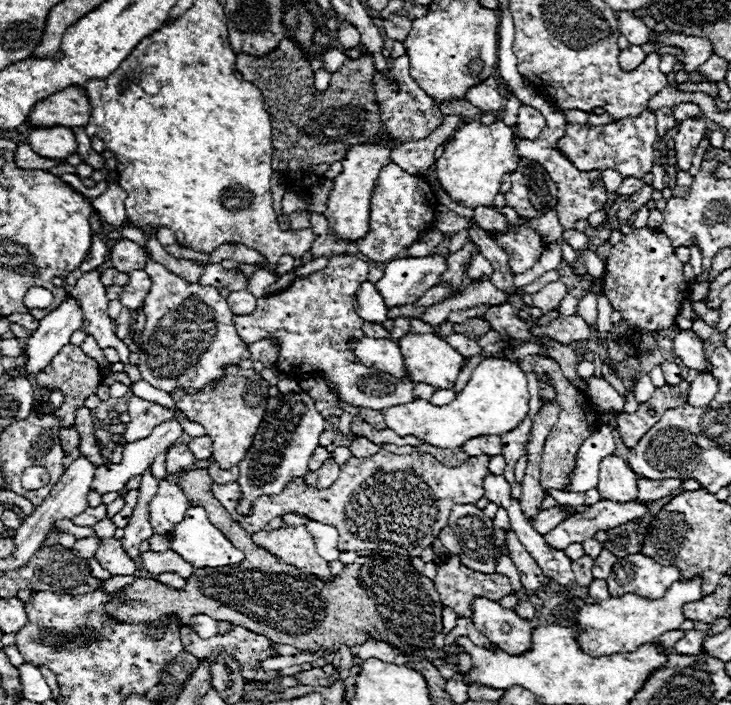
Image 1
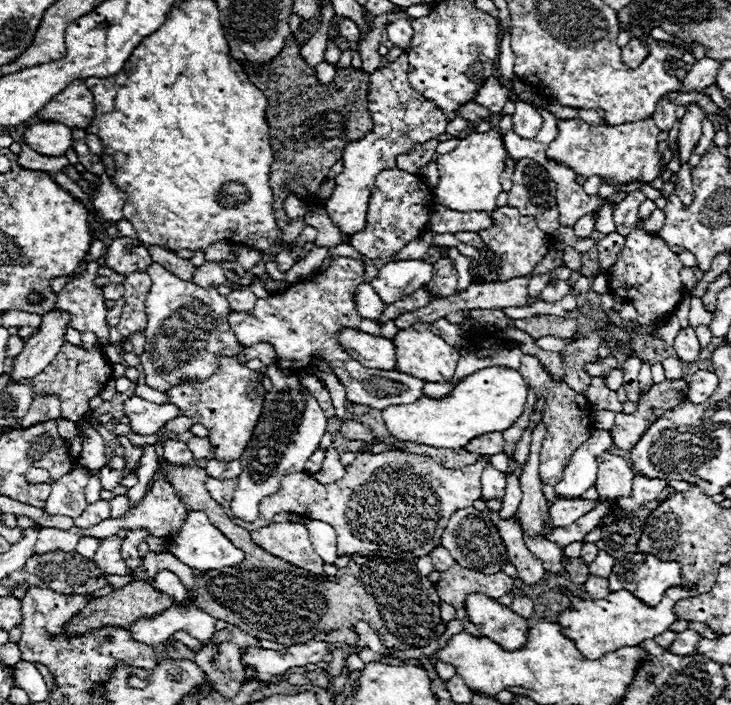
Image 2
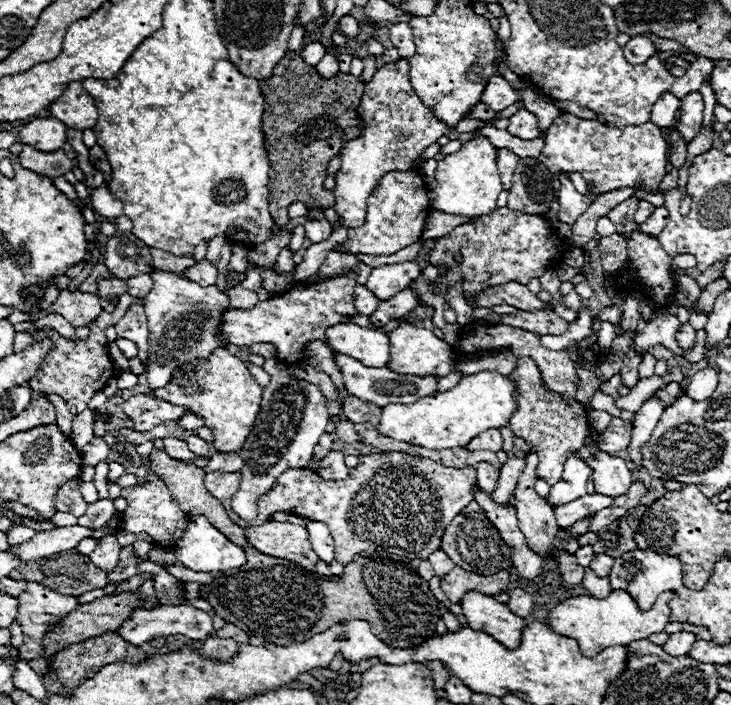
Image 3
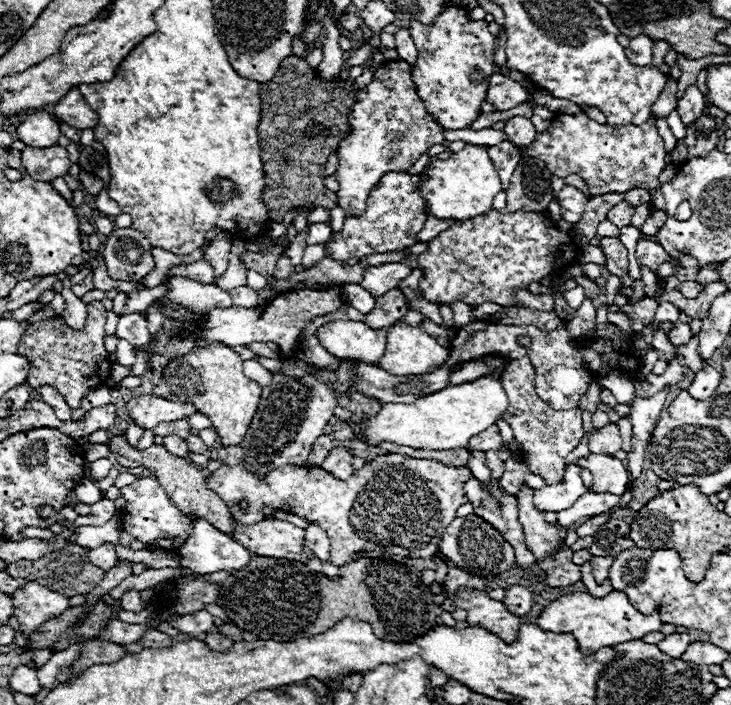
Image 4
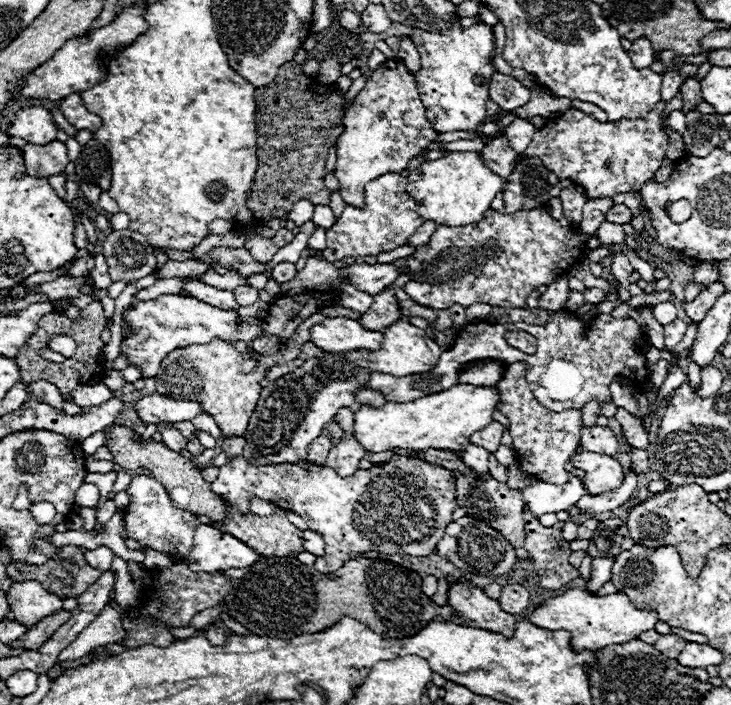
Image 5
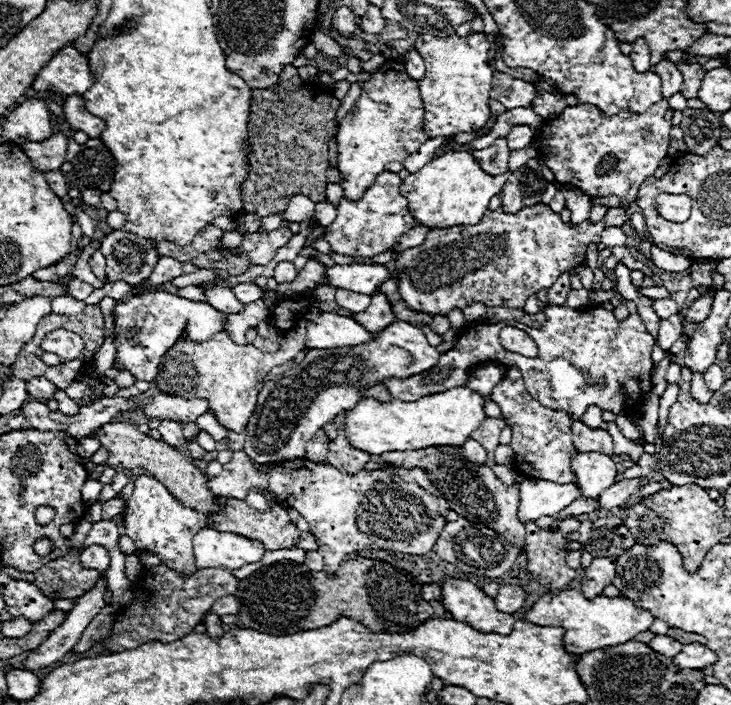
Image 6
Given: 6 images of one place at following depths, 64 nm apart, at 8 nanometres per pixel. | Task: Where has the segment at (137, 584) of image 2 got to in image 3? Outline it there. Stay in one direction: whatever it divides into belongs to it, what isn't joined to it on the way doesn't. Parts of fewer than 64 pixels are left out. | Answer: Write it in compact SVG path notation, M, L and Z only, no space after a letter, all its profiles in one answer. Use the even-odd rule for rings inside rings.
M140 588L132 590L132 592L122 592L122 594L110 594L110 596L102 596L90 604L80 604L76 610L72 610L72 614L68 614L68 618L64 618L64 622L60 622L60 626L52 628L48 632L48 638L44 640L44 646L46 646L46 654L54 654L56 650L68 646L68 644L76 644L76 642L82 642L86 638L92 638L92 636L98 636L102 632L108 632L108 630L118 630L126 620L132 618L132 612L134 608L144 608L144 602L140 598Z

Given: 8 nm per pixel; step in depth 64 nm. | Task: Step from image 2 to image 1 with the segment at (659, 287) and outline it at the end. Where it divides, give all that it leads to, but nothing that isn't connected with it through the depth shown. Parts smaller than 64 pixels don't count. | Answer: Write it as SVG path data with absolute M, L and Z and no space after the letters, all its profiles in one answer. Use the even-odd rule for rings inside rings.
M644 226L626 234L618 246L610 246L608 242L600 244L596 254L604 262L602 294L610 300L612 308L622 314L624 324L642 326L652 332L670 330L674 326L682 302L690 296L690 284L684 282L682 262L662 232Z

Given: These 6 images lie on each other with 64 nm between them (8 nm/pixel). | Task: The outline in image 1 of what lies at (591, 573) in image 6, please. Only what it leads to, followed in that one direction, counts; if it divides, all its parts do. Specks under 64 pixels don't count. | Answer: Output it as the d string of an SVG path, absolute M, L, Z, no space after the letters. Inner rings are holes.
M604 548L604 550L600 552L600 556L594 558L594 568L592 568L594 578L608 578L616 560L618 560L618 558Z

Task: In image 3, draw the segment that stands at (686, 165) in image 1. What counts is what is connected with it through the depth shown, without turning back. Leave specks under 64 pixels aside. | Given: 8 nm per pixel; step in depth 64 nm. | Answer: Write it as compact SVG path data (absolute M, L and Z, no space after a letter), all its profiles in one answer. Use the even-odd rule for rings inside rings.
M699 91L682 98L676 128L678 128L678 132L680 132L680 136L684 138L686 144L698 136L698 132L702 128L702 112L704 112L704 102L702 102Z

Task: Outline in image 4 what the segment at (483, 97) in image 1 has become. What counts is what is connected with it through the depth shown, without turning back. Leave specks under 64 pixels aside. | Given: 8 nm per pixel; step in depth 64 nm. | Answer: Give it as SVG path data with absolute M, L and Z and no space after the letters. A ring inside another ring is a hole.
M494 74L490 78L486 102L490 102L494 106L494 110L510 110L510 108L526 102L526 98L528 98L526 90L512 78L506 78L502 74Z

